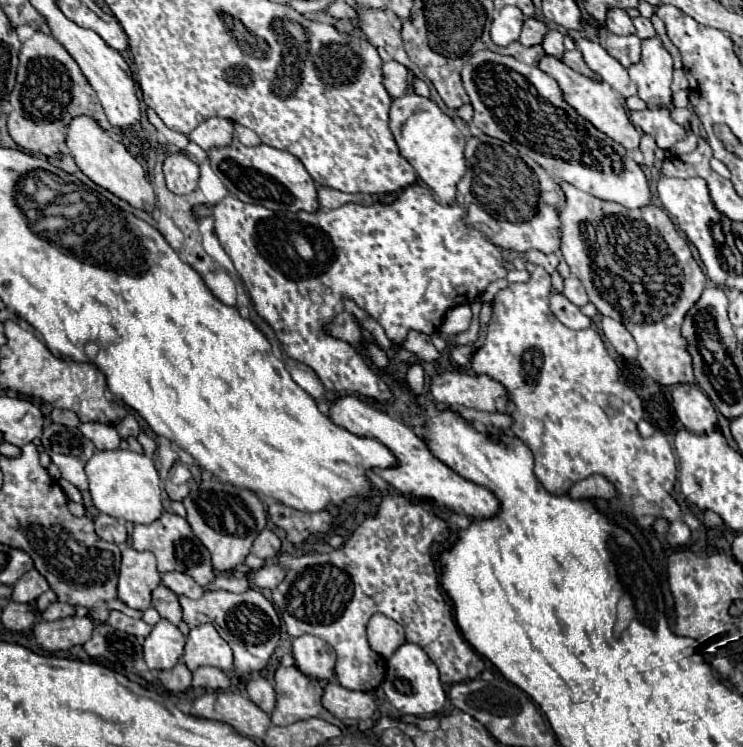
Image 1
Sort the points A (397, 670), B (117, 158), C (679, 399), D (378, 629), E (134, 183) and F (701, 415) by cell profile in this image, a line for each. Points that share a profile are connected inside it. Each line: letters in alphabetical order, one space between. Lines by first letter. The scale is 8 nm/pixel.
A
B E
C F
D

